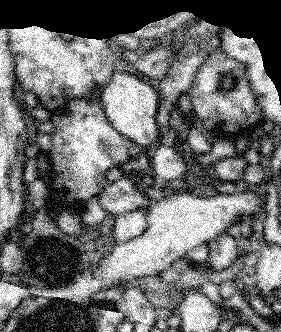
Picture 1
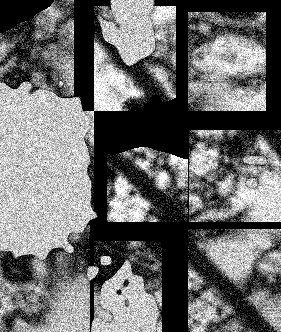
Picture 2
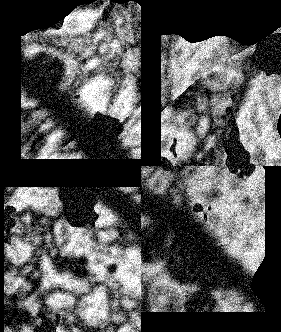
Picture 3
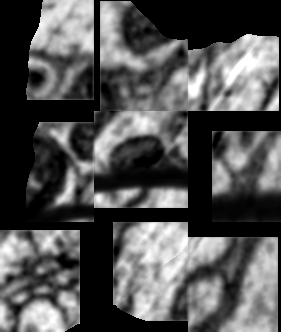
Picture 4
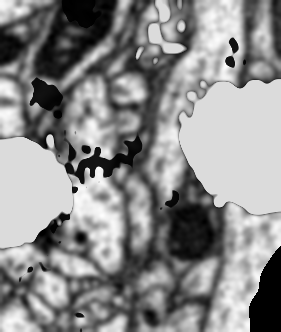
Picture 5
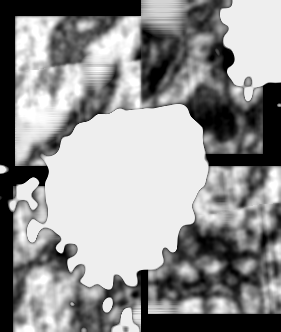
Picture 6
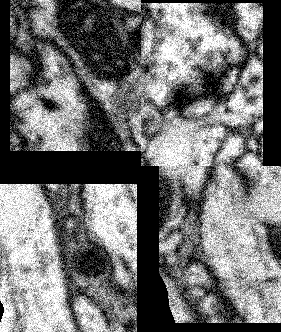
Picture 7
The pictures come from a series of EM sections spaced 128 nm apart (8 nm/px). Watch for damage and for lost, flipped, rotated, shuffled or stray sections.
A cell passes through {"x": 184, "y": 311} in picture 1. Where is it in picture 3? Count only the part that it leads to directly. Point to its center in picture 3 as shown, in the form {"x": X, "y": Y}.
{"x": 93, "y": 310}

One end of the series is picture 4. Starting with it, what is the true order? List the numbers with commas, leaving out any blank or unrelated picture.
4, 6, 7, 5, 2, 3, 1

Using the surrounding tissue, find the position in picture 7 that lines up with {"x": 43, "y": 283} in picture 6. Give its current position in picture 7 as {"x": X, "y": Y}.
{"x": 242, "y": 241}

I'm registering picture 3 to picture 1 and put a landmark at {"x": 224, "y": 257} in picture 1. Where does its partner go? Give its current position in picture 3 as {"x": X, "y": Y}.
{"x": 62, "y": 242}

